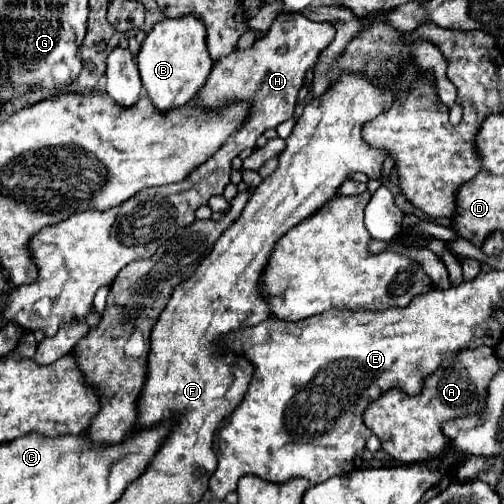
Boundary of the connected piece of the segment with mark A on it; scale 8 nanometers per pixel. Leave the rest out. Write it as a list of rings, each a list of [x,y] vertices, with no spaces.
[[[491,347],[465,349],[453,359],[441,363],[435,373],[425,377],[419,395],[409,397],[399,389],[383,393],[365,409],[363,421],[379,437],[381,449],[393,459],[401,463],[427,461],[441,455],[443,449],[449,445],[447,437],[441,433],[441,423],[479,411],[487,399],[487,385],[499,369],[501,363]]]

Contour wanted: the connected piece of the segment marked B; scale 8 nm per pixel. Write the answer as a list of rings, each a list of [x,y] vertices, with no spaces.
[[[193,17],[163,19],[143,41],[141,51],[137,55],[137,65],[143,87],[159,113],[167,113],[171,109],[187,105],[205,85],[205,79],[209,77],[209,71],[213,67],[205,43],[203,23]]]

